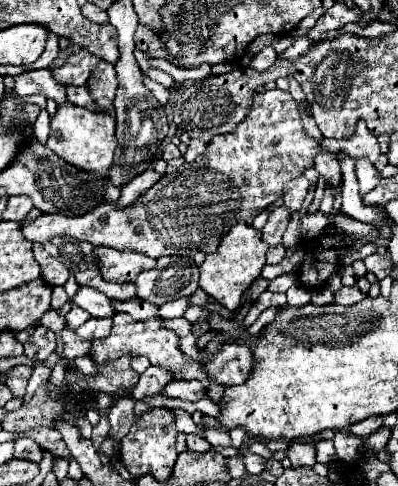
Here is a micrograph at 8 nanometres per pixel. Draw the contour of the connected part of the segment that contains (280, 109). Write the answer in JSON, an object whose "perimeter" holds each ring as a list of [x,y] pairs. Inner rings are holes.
{"perimeter":[[[274,89],[274,91],[254,93],[254,99],[252,99],[252,105],[250,105],[250,111],[248,111],[246,119],[240,121],[232,133],[214,137],[208,143],[208,149],[206,149],[204,155],[200,155],[192,163],[184,163],[182,169],[178,169],[176,173],[166,173],[132,207],[114,209],[112,203],[102,203],[102,205],[94,207],[90,213],[86,213],[82,217],[66,217],[66,215],[60,215],[60,213],[42,213],[40,217],[36,217],[30,223],[20,223],[20,229],[22,229],[22,235],[32,243],[34,241],[44,243],[44,241],[50,241],[50,237],[68,235],[68,237],[74,237],[78,241],[88,241],[92,245],[112,247],[116,251],[138,251],[138,253],[144,253],[148,257],[154,257],[154,259],[158,259],[162,255],[194,257],[198,251],[214,253],[216,247],[220,245],[222,237],[238,221],[244,221],[244,223],[250,225],[252,219],[258,213],[262,213],[270,203],[282,199],[282,195],[284,195],[282,189],[288,181],[300,177],[306,169],[314,167],[314,157],[318,153],[328,153],[328,151],[334,157],[344,153],[346,157],[350,157],[354,161],[358,161],[358,159],[376,161],[382,155],[376,137],[366,129],[364,121],[356,123],[356,131],[348,139],[326,139],[326,137],[322,137],[320,141],[316,141],[314,137],[310,137],[306,133],[306,129],[302,125],[300,105],[292,99],[292,95],[288,91]]]}

